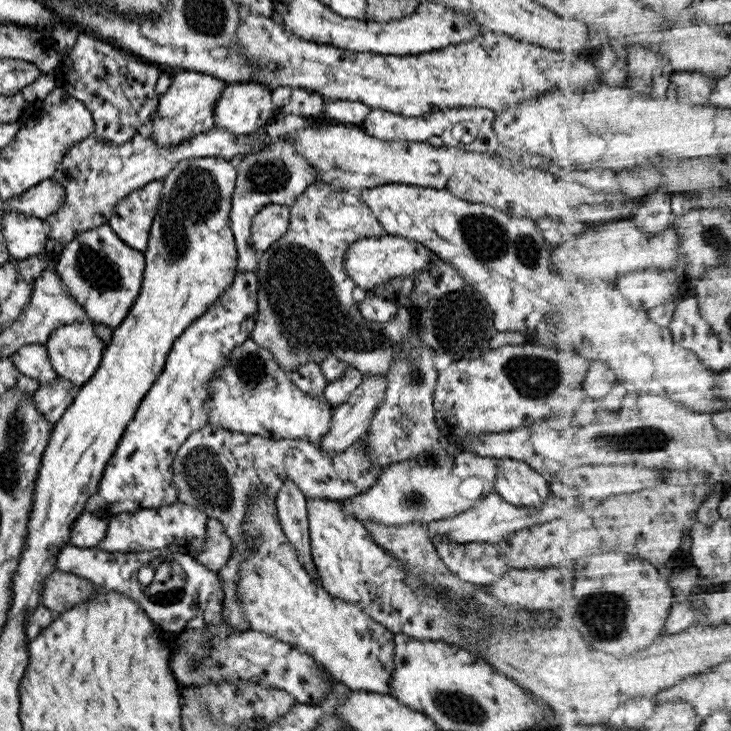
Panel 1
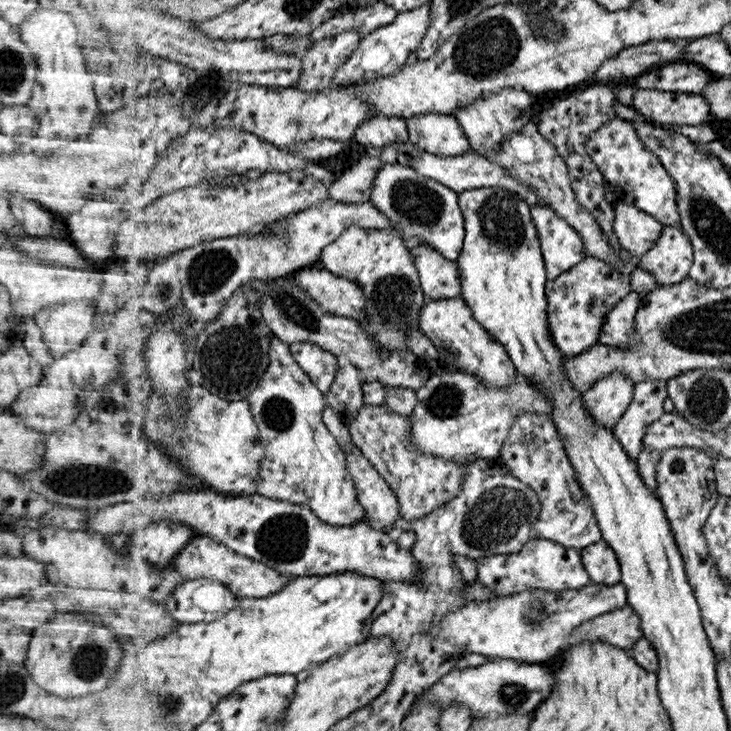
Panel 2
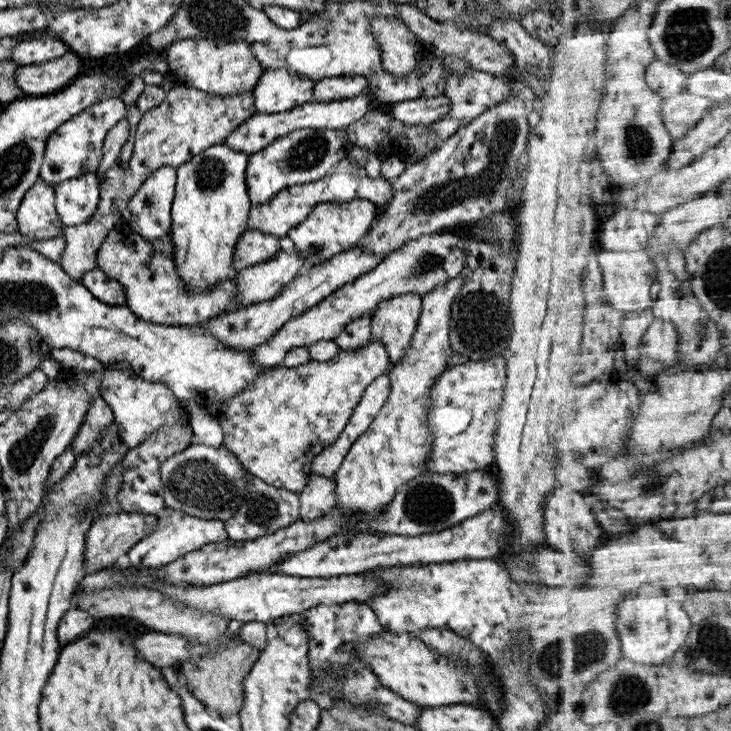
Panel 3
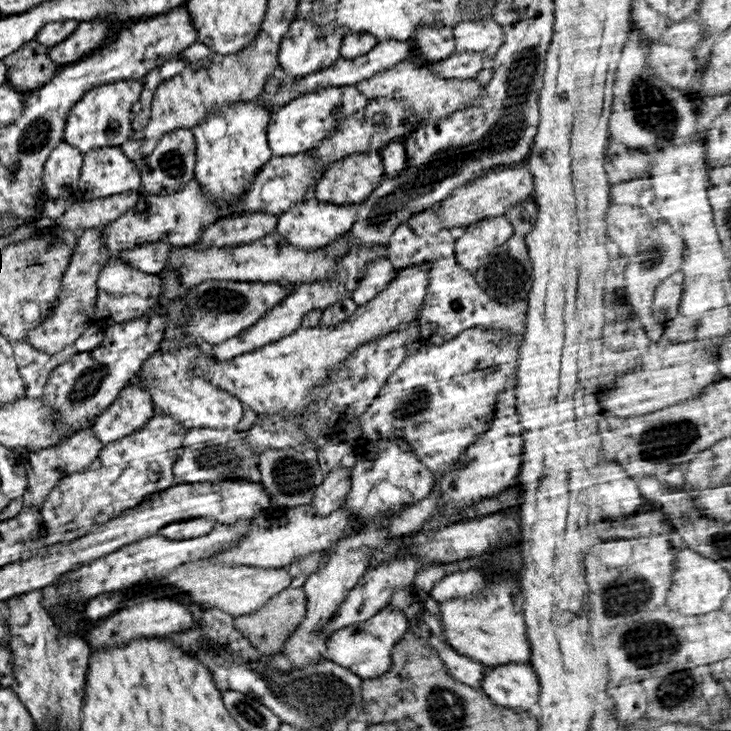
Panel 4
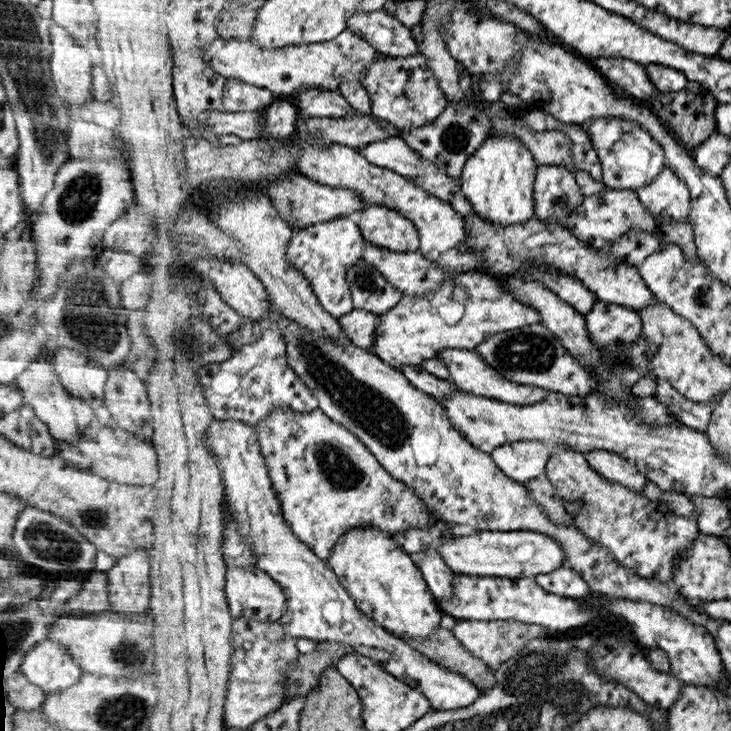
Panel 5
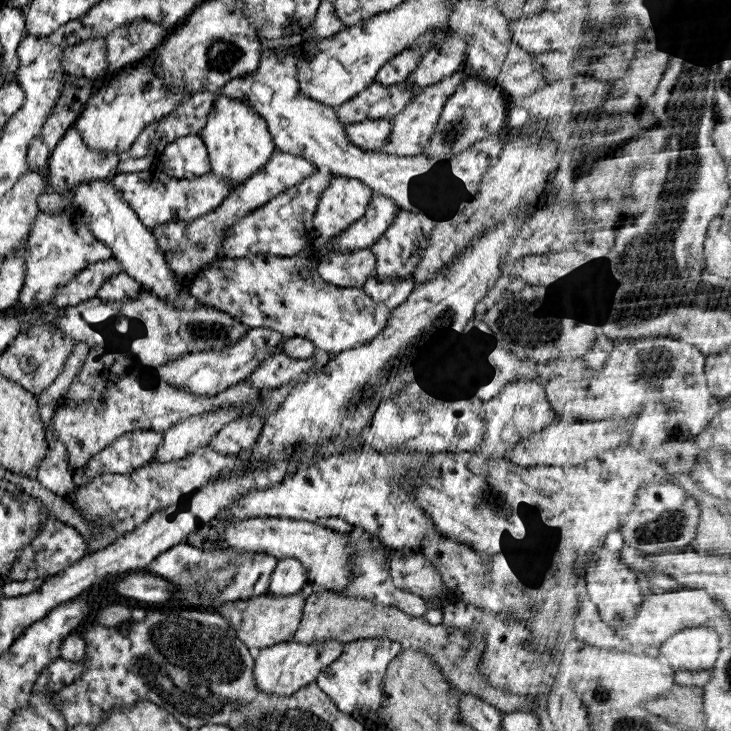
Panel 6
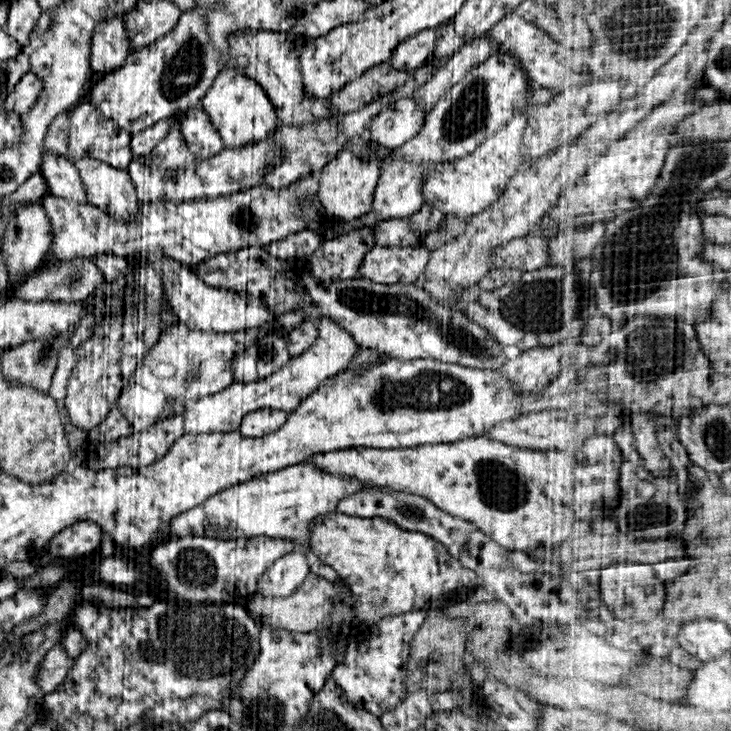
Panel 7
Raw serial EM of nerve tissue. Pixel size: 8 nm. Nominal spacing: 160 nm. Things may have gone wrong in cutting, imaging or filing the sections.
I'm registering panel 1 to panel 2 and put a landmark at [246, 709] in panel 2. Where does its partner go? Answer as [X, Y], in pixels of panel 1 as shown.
[461, 672]

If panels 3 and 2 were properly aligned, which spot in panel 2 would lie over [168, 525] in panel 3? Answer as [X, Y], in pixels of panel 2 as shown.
[536, 558]

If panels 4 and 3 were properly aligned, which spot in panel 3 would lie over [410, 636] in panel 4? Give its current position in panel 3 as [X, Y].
[379, 674]

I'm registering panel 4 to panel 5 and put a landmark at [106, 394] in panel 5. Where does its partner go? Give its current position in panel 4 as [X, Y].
[643, 323]

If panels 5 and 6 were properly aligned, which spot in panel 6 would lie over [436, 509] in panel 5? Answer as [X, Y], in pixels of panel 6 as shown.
[295, 488]

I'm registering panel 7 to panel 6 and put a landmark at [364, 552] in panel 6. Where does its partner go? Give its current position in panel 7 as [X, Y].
[368, 539]

